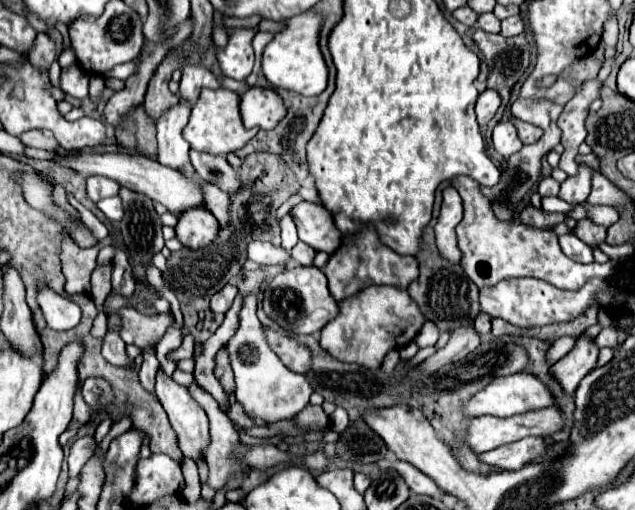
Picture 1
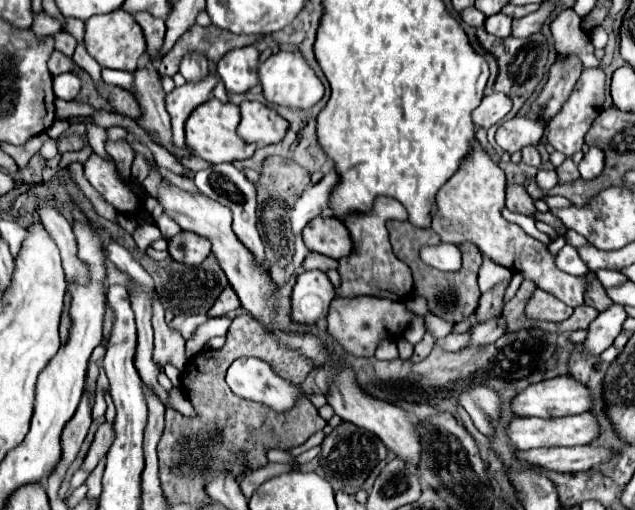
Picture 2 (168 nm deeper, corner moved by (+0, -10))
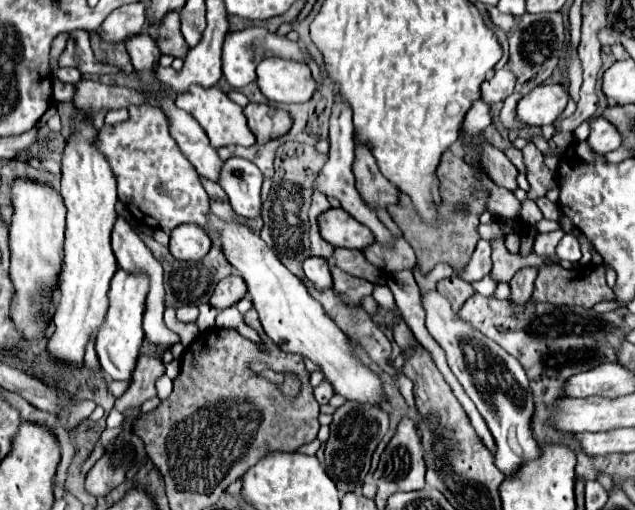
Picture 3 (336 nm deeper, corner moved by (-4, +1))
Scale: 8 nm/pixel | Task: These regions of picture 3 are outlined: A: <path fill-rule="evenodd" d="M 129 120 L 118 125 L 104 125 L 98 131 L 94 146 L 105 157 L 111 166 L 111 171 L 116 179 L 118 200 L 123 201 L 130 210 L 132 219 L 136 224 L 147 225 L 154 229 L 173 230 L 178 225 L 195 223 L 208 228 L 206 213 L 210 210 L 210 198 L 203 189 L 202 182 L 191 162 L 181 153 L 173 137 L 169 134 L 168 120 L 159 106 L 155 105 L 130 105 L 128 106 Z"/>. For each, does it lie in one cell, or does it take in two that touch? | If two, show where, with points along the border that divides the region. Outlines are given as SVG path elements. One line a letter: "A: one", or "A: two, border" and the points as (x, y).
A: one

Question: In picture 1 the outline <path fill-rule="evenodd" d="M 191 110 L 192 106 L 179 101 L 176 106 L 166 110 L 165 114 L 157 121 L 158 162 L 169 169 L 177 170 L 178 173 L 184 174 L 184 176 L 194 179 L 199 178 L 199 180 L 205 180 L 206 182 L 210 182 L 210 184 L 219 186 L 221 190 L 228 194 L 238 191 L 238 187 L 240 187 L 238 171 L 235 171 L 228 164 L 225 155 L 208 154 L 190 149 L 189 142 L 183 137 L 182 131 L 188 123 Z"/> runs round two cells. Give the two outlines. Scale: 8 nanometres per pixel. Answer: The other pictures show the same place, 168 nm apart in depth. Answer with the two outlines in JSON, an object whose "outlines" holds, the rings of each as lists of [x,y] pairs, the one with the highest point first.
{"outlines":[[[[182,101],[166,110],[156,123],[156,139],[160,164],[197,179],[196,170],[190,161],[190,144],[182,134],[191,110],[192,106]]],[[[190,149],[190,161],[199,180],[219,186],[230,194],[238,191],[240,181],[238,171],[228,164],[225,155],[214,155]]]]}

